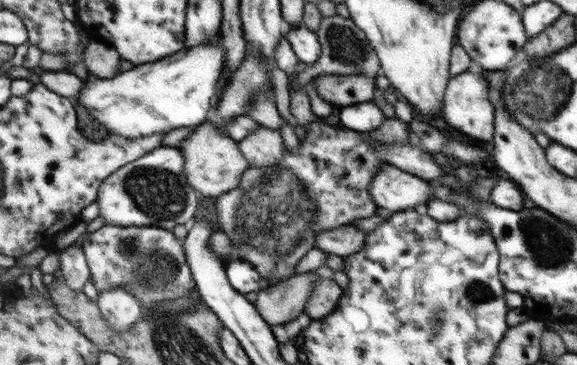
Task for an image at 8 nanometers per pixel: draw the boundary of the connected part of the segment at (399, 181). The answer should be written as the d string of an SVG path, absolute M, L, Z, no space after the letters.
M391 165L377 169L370 183L370 196L377 207L391 213L414 210L432 197L431 188L425 180Z

